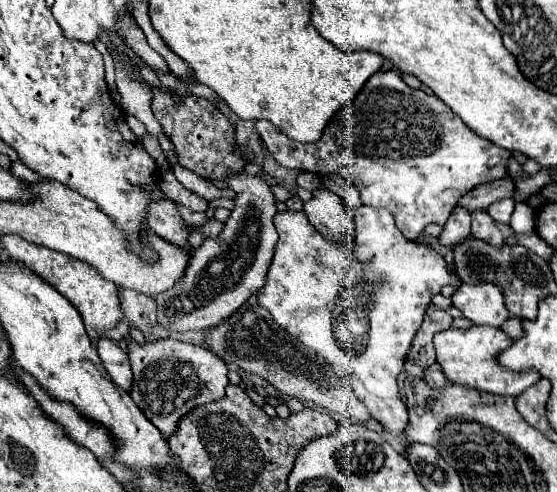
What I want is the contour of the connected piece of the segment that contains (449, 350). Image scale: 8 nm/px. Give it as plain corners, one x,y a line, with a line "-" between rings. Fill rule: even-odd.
472,325
468,329
456,329
450,327
434,337
434,347
438,355
438,363
442,365
444,373
452,383
474,387
478,391
498,393
498,395
520,395
526,387
534,385
540,379
538,371
508,371
498,363
500,351
508,349
514,343
512,337
508,337
500,327
478,327

